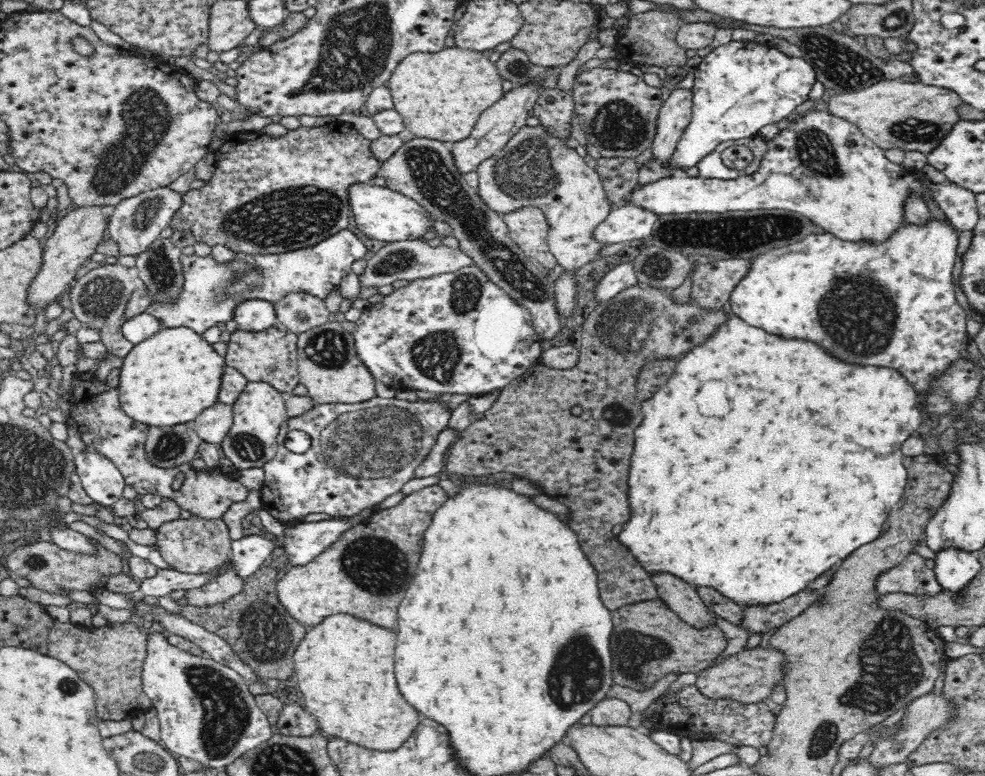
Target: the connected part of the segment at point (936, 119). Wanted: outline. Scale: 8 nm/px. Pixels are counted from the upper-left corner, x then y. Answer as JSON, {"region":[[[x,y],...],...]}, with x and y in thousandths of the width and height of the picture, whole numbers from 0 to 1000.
{"region":[[[912,101],[895,103],[871,119],[849,120],[839,134],[839,142],[869,160],[896,193],[914,191],[918,196],[929,193],[941,200],[952,191],[956,178],[976,155],[973,139],[978,133],[977,125],[962,113]]]}

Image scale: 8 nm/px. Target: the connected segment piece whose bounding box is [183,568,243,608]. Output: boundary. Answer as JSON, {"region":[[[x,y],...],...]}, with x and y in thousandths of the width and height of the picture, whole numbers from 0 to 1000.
{"region":[[[229,735],[215,750],[207,753],[205,758],[190,760],[187,765],[188,781],[209,784],[231,773],[245,762],[247,746],[242,745],[235,735]]]}

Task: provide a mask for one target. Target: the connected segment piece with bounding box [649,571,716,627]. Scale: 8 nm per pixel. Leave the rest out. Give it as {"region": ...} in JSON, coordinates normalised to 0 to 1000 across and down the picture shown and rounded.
{"region":[[[666,736],[659,744],[666,754],[670,771],[677,776],[694,800],[707,808],[727,803],[723,798],[725,791],[714,781],[703,753],[676,736]]]}

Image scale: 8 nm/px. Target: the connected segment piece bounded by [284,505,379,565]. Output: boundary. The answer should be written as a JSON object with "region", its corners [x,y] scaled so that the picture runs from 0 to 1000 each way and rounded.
{"region":[[[376,651],[357,665],[343,664],[320,673],[290,678],[288,704],[293,723],[298,728],[311,727],[325,710],[333,706],[350,683],[361,678],[384,656],[385,651]]]}

